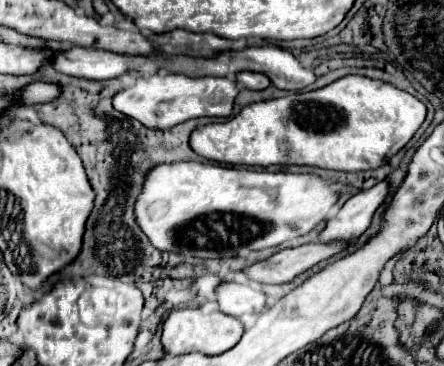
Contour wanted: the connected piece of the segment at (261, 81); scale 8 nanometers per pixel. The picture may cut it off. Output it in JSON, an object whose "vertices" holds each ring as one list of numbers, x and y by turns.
{"vertices":[[240,72,240,74,236,74,236,82,250,90,264,90,270,86,270,80,258,72]]}

